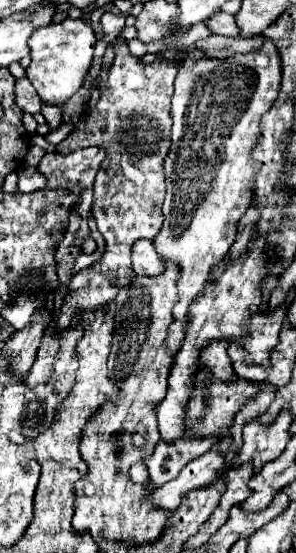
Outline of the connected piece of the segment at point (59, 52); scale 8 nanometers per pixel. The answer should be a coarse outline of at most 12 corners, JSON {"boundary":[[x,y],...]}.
{"boundary":[[84,20],[38,28],[26,76],[40,100],[64,106],[96,46]]}

